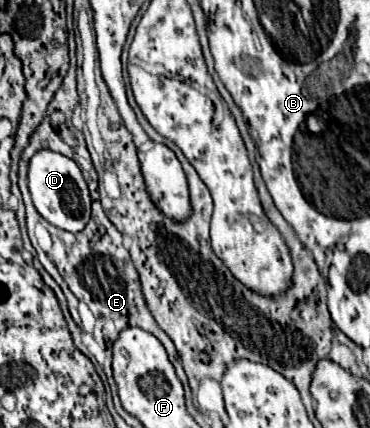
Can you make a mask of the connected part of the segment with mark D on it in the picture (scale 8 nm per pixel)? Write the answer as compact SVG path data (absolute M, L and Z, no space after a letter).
M43 149L33 155L29 163L29 191L37 213L63 231L79 233L91 219L91 195L81 169L75 161L63 157L61 153Z

